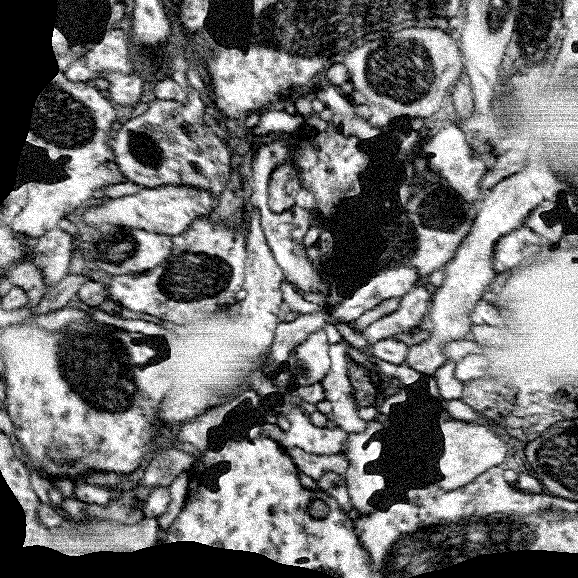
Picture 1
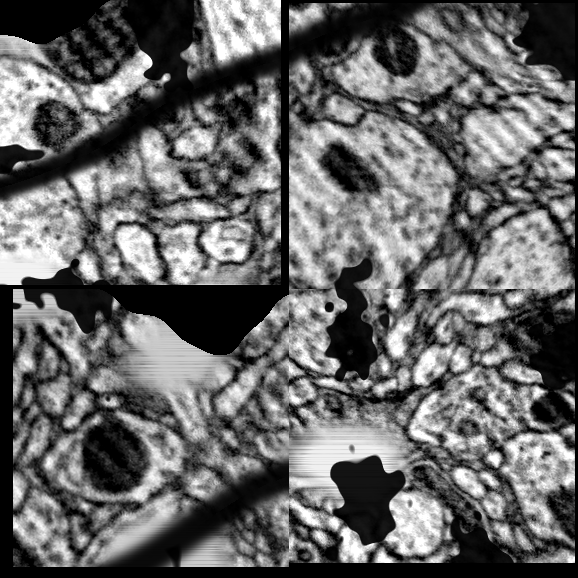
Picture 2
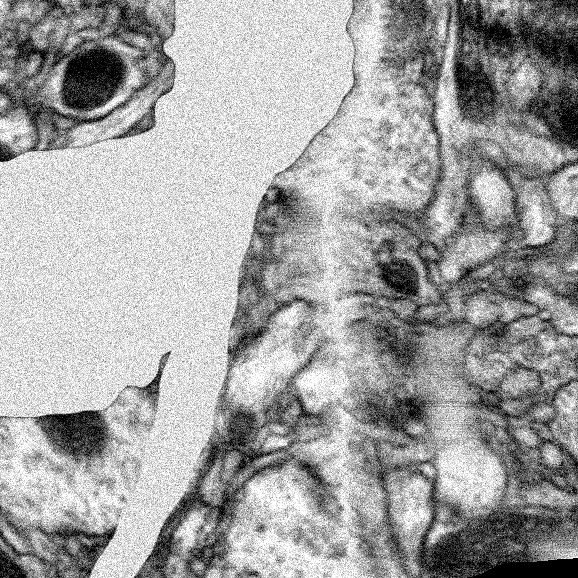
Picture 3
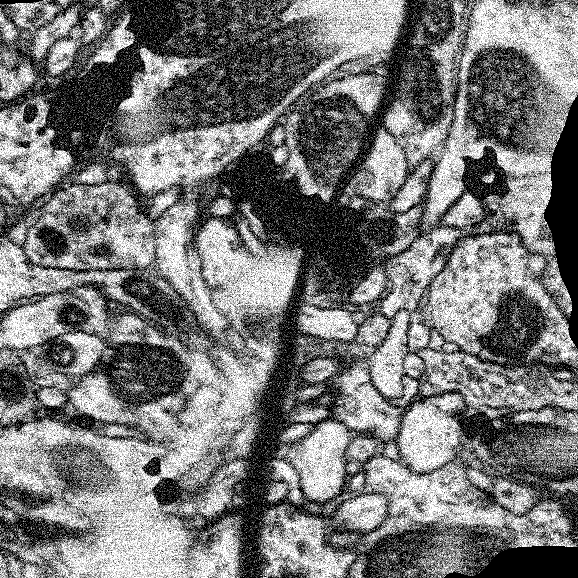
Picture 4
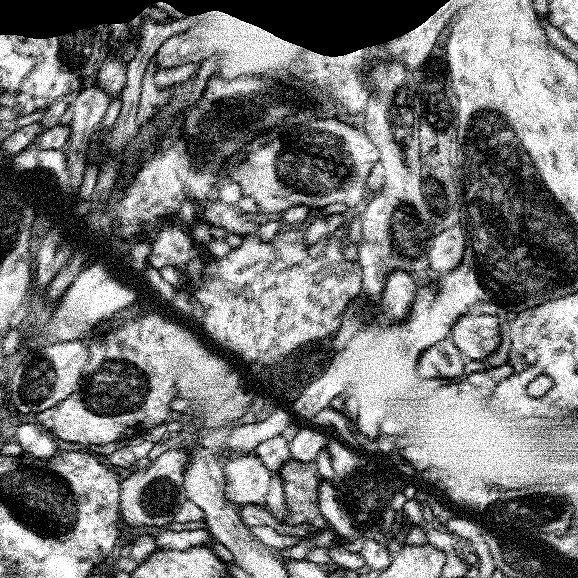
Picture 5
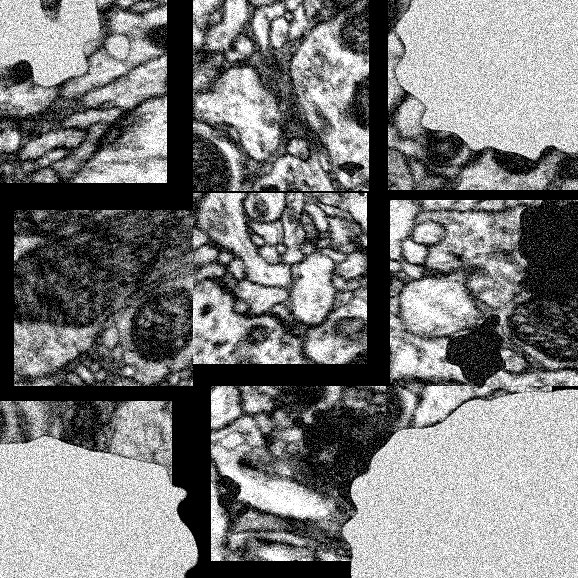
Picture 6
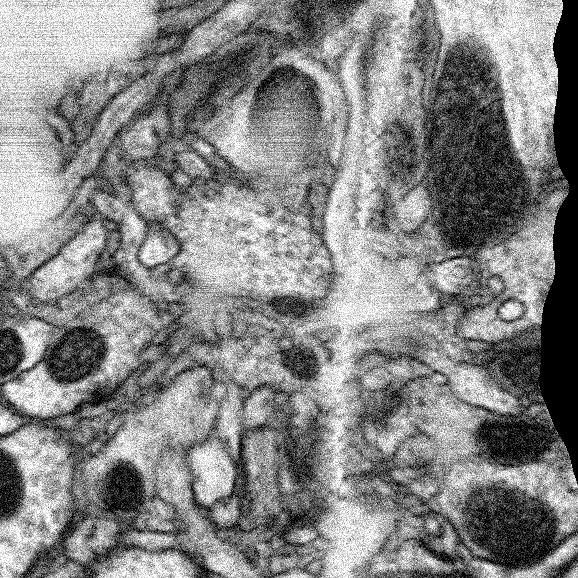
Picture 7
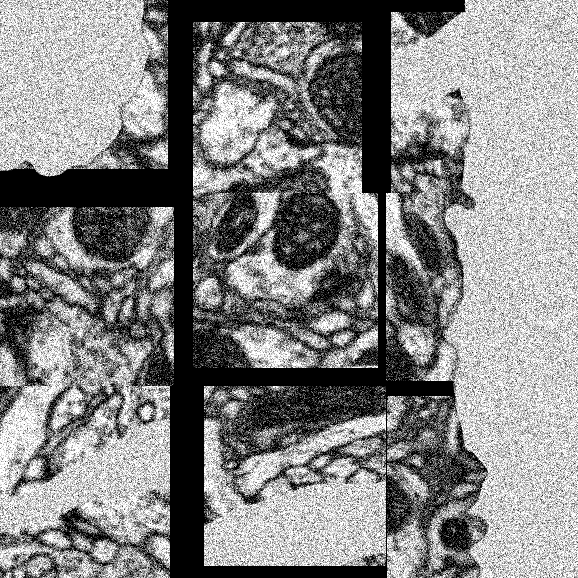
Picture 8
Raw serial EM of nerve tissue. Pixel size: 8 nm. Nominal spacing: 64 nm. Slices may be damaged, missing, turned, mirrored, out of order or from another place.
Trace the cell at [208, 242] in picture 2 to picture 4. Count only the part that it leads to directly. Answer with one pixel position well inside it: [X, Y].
[467, 211]

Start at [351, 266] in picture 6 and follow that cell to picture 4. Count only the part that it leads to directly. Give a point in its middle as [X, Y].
[360, 450]

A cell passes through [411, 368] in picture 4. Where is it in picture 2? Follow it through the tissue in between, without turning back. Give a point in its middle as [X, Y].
[432, 366]

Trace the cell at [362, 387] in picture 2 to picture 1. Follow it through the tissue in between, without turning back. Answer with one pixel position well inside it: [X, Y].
[391, 351]

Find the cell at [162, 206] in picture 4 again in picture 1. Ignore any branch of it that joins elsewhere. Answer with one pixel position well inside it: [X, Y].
[272, 121]

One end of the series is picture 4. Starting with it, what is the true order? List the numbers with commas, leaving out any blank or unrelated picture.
4, 6, 1, 8, 5, 7, 3, 2

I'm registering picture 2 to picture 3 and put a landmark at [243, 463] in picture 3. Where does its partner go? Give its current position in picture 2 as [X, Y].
[489, 212]

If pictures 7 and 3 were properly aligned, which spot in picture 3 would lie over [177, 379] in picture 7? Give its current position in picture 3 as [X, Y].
[275, 318]

